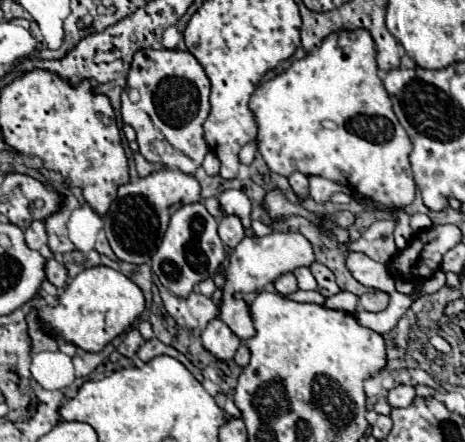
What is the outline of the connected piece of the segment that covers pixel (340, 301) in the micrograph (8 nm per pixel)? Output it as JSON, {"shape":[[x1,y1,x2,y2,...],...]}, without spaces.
{"shape":[[340,292,340,294,336,294,336,296,330,296,324,306,328,306,328,308,338,308,338,310,342,310,342,312,356,314,356,310,358,310,358,300,360,300,360,298,358,298,356,294,352,294,352,292]]}

